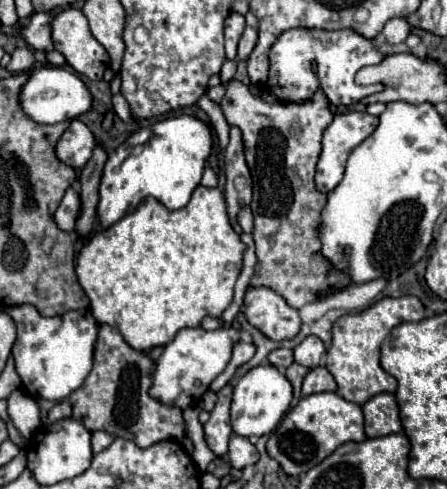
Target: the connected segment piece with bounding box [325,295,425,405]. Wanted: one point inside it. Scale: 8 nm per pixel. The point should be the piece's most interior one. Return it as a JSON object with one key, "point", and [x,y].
{"point":[353,360]}

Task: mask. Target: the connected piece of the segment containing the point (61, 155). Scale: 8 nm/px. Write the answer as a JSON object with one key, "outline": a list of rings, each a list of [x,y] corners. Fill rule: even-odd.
{"outline":[[[73,119],[69,123],[67,131],[57,141],[55,153],[57,153],[59,161],[77,169],[77,167],[83,167],[89,161],[93,147],[95,147],[95,137],[89,131],[89,127],[83,121]]]}

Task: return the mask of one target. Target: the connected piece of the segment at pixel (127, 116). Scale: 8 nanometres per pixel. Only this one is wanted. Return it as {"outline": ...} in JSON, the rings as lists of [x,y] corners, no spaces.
{"outline":[[[113,95],[113,109],[115,109],[115,113],[123,119],[123,121],[131,121],[133,117],[131,117],[131,111],[129,111],[129,107],[127,107],[127,101],[123,99],[123,95]]]}

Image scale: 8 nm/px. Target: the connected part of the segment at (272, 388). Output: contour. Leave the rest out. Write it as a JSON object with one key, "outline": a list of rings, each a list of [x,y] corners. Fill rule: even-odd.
{"outline":[[[257,365],[249,369],[239,383],[233,387],[233,401],[231,401],[231,427],[241,437],[251,435],[267,435],[275,429],[275,425],[283,419],[289,411],[293,399],[293,387],[289,379],[275,367],[275,365]]]}

